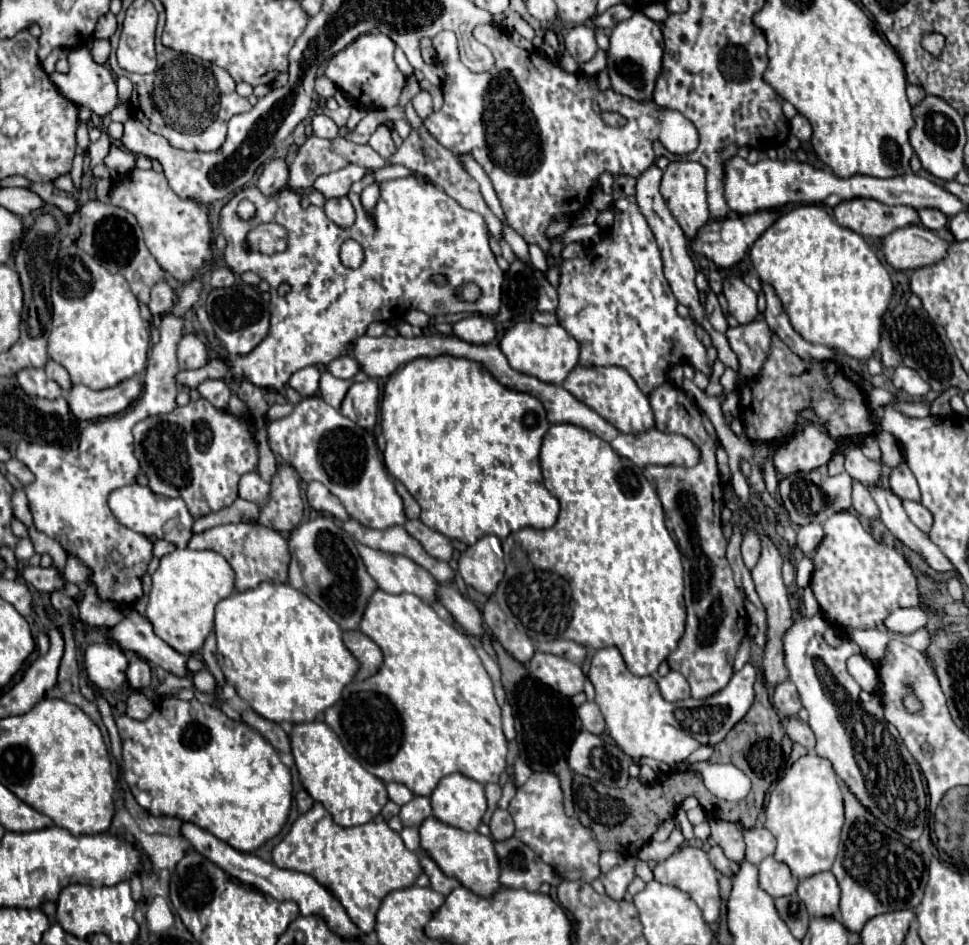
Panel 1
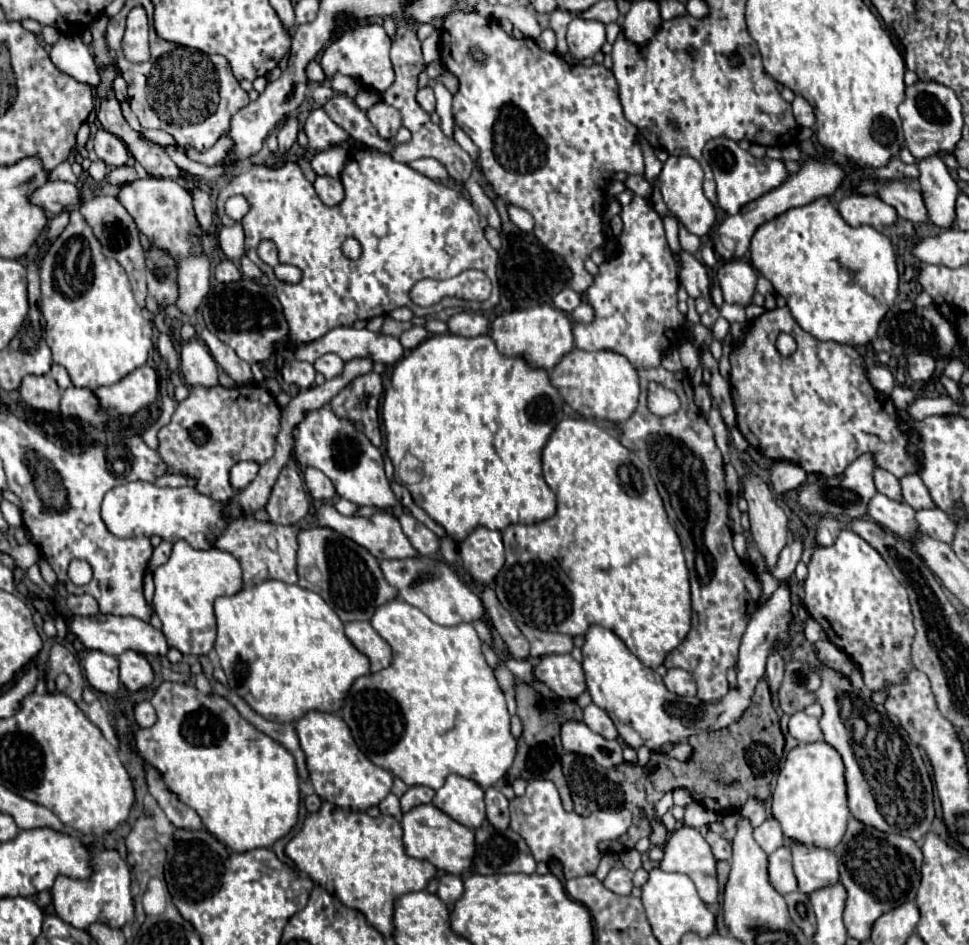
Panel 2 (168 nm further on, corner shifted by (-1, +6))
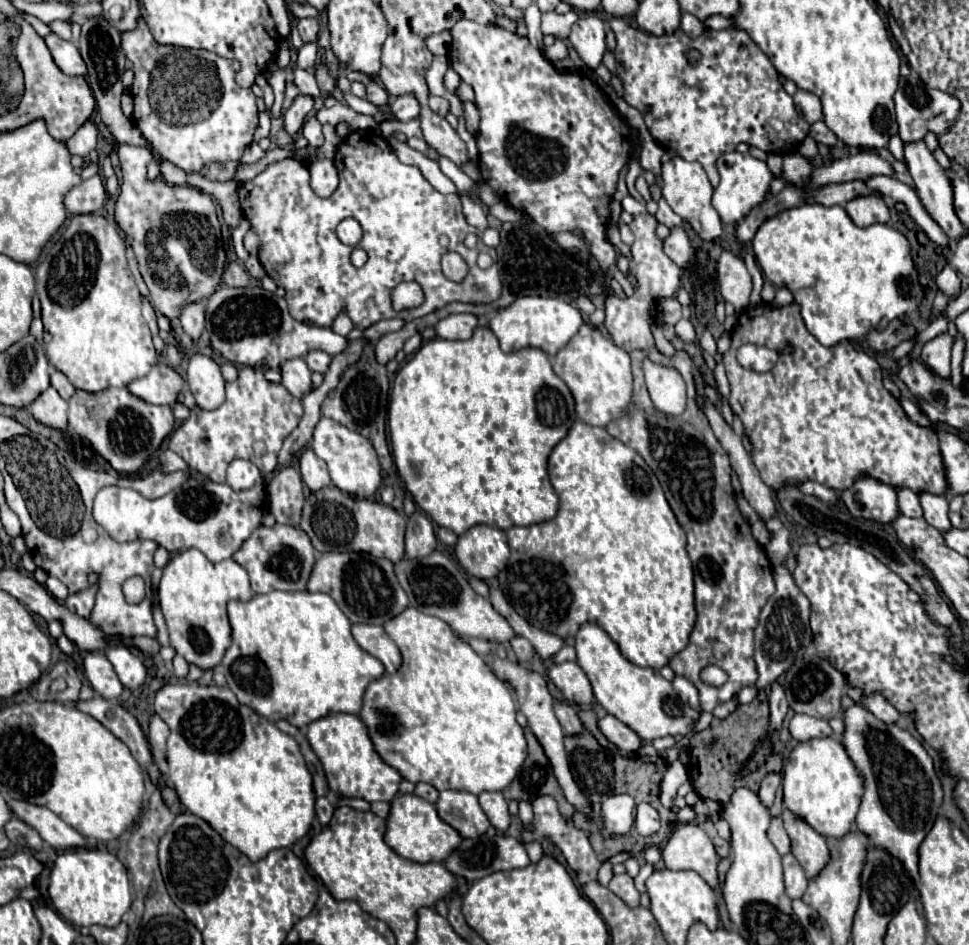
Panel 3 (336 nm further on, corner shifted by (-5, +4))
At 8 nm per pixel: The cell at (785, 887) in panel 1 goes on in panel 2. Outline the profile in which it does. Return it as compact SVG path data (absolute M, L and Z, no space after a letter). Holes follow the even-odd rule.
M781 847L769 855L769 881L781 895L797 891L789 847Z

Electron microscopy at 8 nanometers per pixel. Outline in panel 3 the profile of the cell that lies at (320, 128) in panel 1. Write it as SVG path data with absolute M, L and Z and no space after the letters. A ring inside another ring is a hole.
M313 115L313 117L309 117L307 121L305 121L305 125L303 125L303 129L301 129L301 133L303 133L303 137L309 141L309 147L311 149L317 149L317 147L321 147L323 145L323 131L321 131L321 123L317 121L317 117Z

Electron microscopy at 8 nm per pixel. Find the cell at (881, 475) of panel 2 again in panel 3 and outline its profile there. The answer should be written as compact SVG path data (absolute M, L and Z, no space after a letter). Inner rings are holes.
M897 487L899 511L907 517L921 517L921 505L917 505L917 495L907 487Z

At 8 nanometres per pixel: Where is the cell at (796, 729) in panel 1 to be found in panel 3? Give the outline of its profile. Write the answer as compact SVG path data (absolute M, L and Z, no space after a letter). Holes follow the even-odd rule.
M795 715L789 723L789 731L797 741L811 741L811 739L823 739L833 733L829 723L819 717L809 715Z

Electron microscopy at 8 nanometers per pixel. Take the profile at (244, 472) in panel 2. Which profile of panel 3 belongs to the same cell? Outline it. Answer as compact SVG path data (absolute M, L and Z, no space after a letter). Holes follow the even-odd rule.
M247 459L231 461L231 465L227 469L227 485L233 491L251 489L257 481L261 481L261 471L257 469L257 465L253 465Z

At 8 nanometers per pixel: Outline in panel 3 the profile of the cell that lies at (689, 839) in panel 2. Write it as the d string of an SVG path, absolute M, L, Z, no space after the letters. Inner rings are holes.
M683 823L675 827L673 835L667 839L663 847L663 861L665 867L671 871L691 869L711 887L717 889L717 863L719 857L711 839L705 835L701 825L697 823Z

